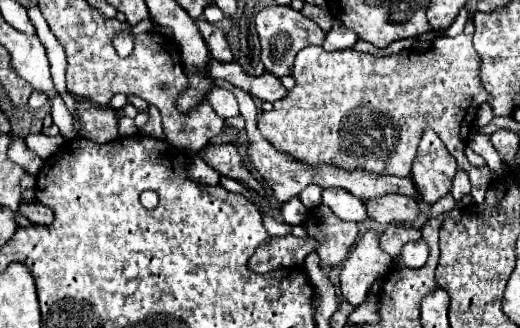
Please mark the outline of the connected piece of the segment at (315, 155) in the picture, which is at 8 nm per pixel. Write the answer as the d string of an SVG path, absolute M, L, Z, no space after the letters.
M466 22L458 36L440 36L428 50L410 48L392 56L372 56L352 48L328 52L322 46L308 46L300 50L294 60L292 76L296 78L296 86L286 98L274 102L274 110L260 114L258 130L278 152L308 166L334 164L344 170L408 176L422 132L424 128L432 128L456 158L458 166L468 172L474 202L484 204L492 174L488 168L472 168L464 156L476 112L482 102L488 102L488 92L480 84L480 56L472 44L472 32L474 24Z

